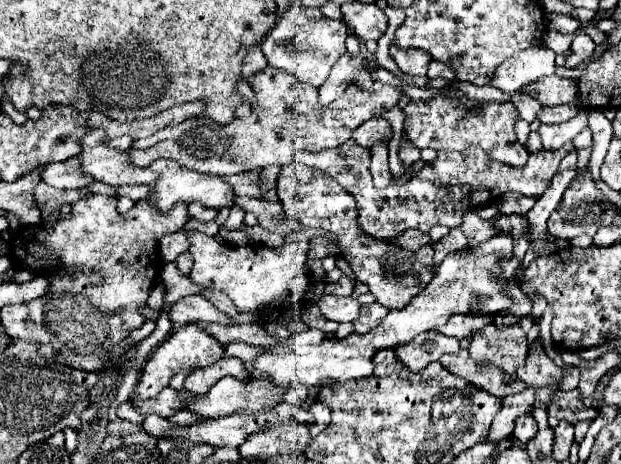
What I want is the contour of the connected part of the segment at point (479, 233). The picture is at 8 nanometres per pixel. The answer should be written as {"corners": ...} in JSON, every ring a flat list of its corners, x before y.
{"corners":[[469,212,459,228,465,232,465,236,469,238,469,246,471,246,475,242,489,240,489,236,493,236,493,232,495,232,495,222,493,220,481,220,477,216,477,212]]}

